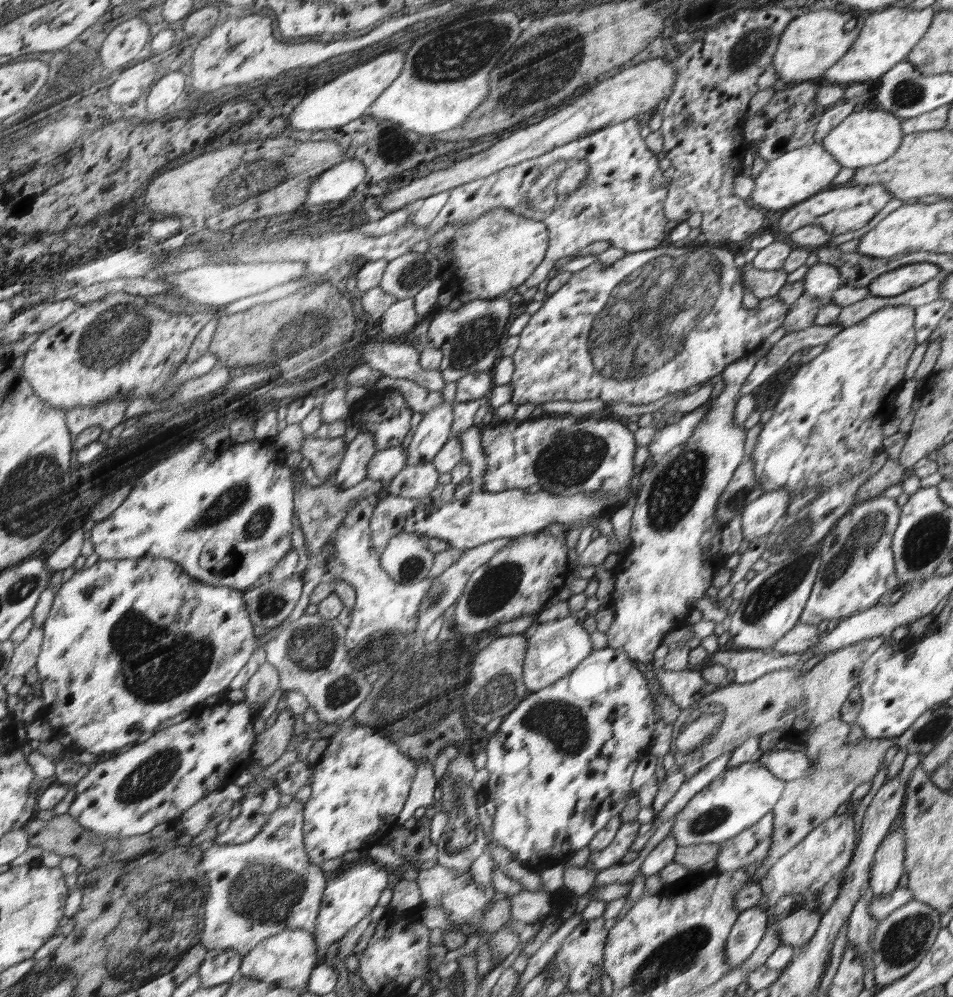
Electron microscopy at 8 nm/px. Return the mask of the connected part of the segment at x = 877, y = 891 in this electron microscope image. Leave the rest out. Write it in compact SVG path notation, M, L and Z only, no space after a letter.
M902 821L901 827L883 838L883 842L880 844L879 850L876 851L875 858L872 860L869 886L873 890L873 896L886 896L891 892L895 892L900 878L906 872L906 848L907 839L905 838Z

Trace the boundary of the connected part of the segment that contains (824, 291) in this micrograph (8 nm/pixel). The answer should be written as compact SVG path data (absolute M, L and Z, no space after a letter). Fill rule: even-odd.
M817 263L814 266L810 266L803 280L803 295L808 295L808 297L814 299L832 296L846 282L846 279L840 275L838 269L825 263Z

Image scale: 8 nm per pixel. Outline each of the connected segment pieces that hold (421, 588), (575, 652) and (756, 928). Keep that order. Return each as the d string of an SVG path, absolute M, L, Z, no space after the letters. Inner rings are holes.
M377 495L359 500L345 516L338 530L331 536L333 552L327 556L325 572L328 582L343 580L355 588L355 605L351 610L350 626L345 634L347 650L356 648L360 642L376 630L398 630L414 632L420 601L428 592L435 578L426 578L413 584L398 583L382 568L380 551L371 543L369 520L378 502Z
M574 612L567 617L544 622L527 634L529 645L523 664L523 682L530 693L554 685L556 681L571 673L593 651L590 634L576 620L578 614Z
M760 904L743 910L727 938L726 955L729 966L739 966L758 948L768 930L769 912Z

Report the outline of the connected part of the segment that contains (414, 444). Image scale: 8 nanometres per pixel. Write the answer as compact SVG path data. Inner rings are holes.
M444 401L440 406L424 413L422 421L408 444L406 464L414 466L433 461L439 450L450 440L454 424L454 404Z

